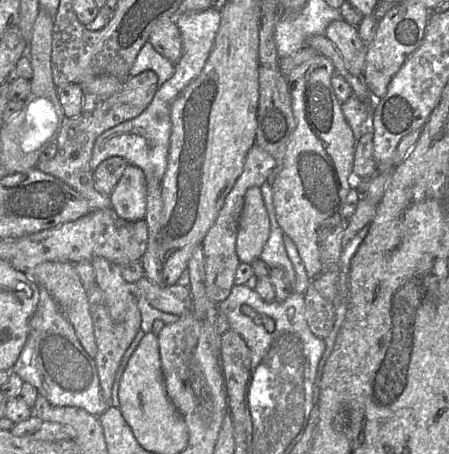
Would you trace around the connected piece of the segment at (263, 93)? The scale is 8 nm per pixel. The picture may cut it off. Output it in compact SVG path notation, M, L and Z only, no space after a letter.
M259 67L259 101L257 108L257 126L255 144L276 159L276 166L268 175L267 183L272 184L282 169L282 161L290 137L296 128L296 119L292 110L290 85L280 69Z

